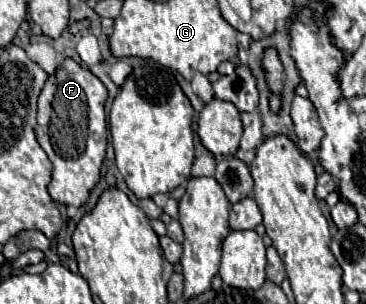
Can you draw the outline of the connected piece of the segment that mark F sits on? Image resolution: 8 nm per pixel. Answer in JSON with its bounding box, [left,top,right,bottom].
[35,59,107,207]

